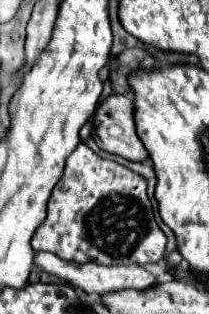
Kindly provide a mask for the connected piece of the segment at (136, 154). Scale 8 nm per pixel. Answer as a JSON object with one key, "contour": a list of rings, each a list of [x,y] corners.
{"contour":[[[110,95],[98,107],[92,137],[102,151],[128,161],[144,161],[148,157],[148,151],[136,135],[132,95]]]}

